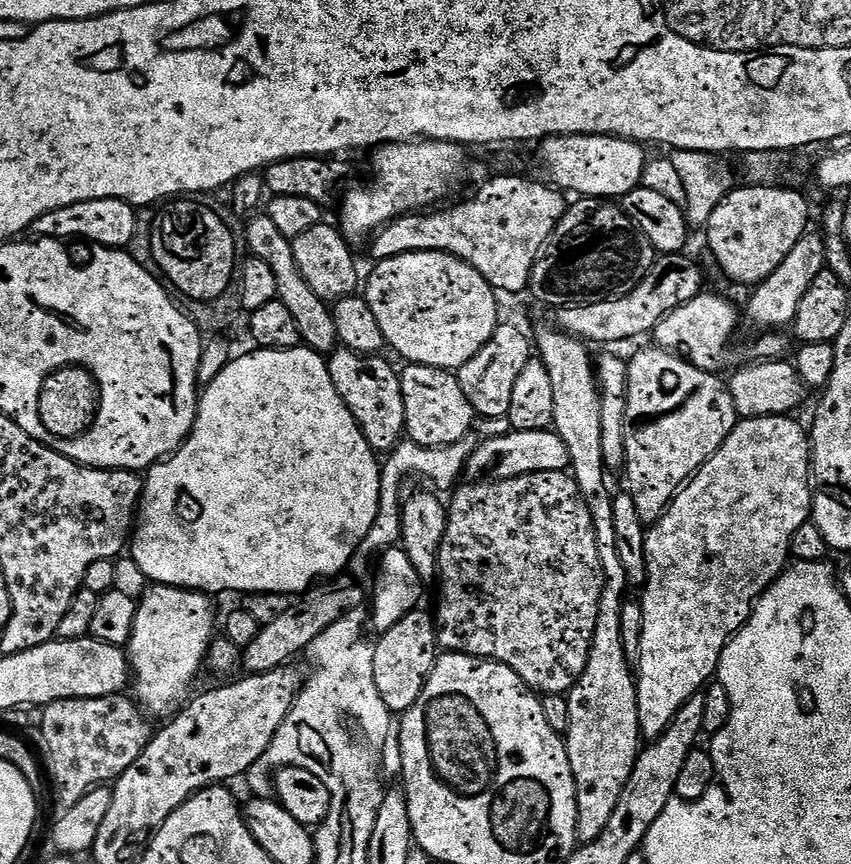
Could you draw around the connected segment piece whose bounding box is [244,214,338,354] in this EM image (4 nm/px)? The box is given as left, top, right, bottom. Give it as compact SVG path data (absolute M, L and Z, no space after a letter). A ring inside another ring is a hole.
M256 214L251 217L251 220L252 224L244 228L244 240L249 248L247 251L253 256L262 258L262 262L270 266L270 271L274 273L274 279L278 285L276 299L282 302L282 306L287 306L290 315L294 317L303 347L312 348L321 354L335 352L338 347L338 330L334 330L334 318L329 301L318 298L318 294L310 290L306 278L302 278L302 270L298 270L298 264L294 262L291 240L278 234L274 222L270 222L268 215Z

